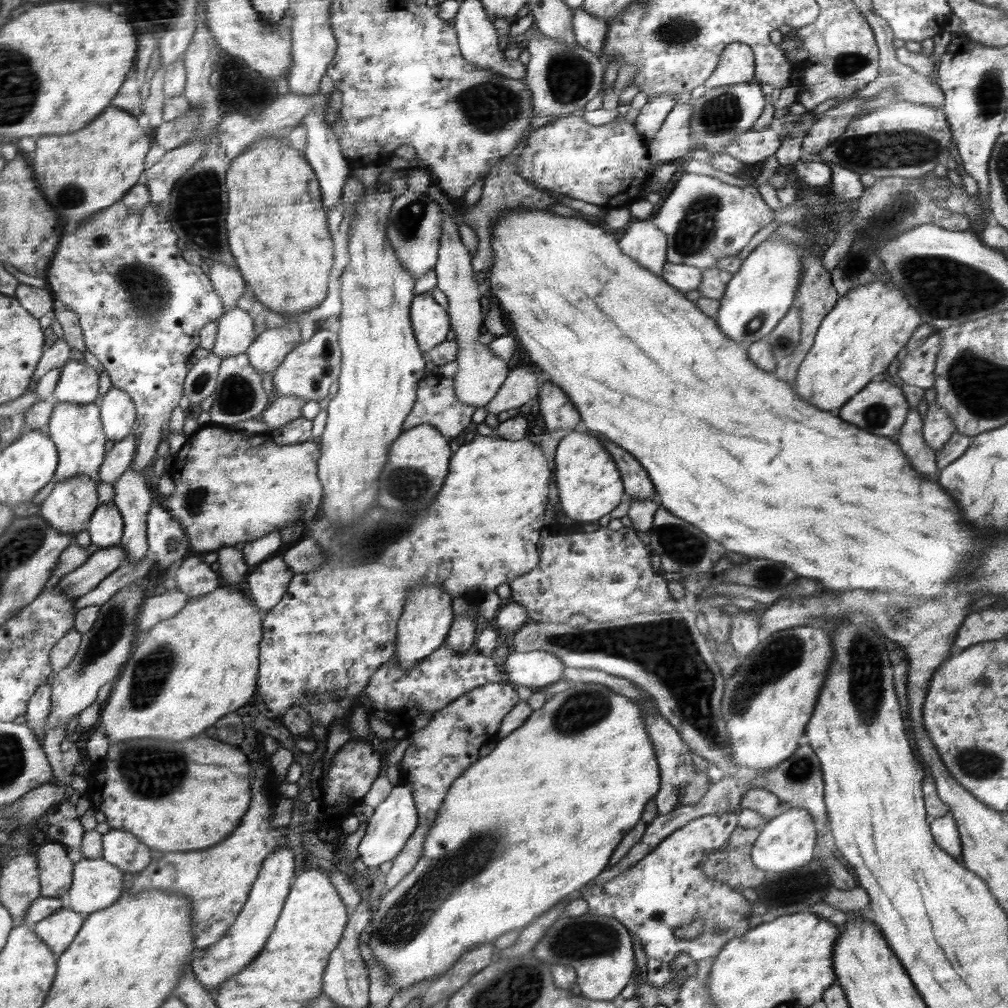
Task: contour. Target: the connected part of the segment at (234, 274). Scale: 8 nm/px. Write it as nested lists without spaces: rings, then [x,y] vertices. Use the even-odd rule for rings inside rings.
[[[222,262],[214,263],[210,271],[214,287],[225,300],[226,312],[237,308],[238,298],[245,293],[247,285],[241,271],[238,271],[234,266],[226,266]]]

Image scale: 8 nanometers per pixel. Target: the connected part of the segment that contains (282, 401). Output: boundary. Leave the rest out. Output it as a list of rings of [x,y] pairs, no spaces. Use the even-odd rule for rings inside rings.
[[[275,395],[269,405],[262,411],[262,421],[268,425],[269,430],[288,425],[301,416],[301,408],[306,402],[306,398],[298,397],[298,395]]]

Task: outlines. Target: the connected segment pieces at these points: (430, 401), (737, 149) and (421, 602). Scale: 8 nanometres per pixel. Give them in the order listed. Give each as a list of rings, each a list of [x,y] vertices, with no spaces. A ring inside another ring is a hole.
[[[428,376],[422,381],[422,385],[418,385],[418,400],[414,404],[408,420],[405,421],[404,431],[413,429],[418,425],[429,424],[437,427],[447,437],[456,437],[470,424],[472,412],[474,412],[472,405],[462,404],[462,401],[457,398],[457,388],[453,377]]]
[[[771,127],[764,130],[752,128],[740,134],[724,151],[745,163],[762,163],[781,146],[782,140],[775,131]]]
[[[424,584],[414,586],[405,602],[404,611],[397,625],[394,656],[401,663],[402,670],[410,670],[444,644],[444,638],[449,636],[448,628],[452,624],[452,606],[448,591],[442,590],[440,586]]]

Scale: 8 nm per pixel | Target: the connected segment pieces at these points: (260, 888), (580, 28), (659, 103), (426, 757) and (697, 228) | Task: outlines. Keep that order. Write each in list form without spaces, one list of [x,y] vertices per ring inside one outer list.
[[[282,845],[282,848],[278,848],[277,852],[270,853],[266,858],[261,874],[254,882],[253,892],[249,894],[249,904],[241,910],[240,916],[234,921],[233,928],[220,942],[206,950],[204,958],[192,961],[195,974],[208,988],[216,988],[224,984],[228,978],[238,974],[244,968],[244,964],[250,964],[256,958],[258,950],[268,940],[268,934],[274,932],[276,920],[280,920],[281,910],[296,881],[295,870],[294,851],[287,845]]]
[[[582,7],[573,12],[572,27],[576,43],[595,55],[602,55],[608,35],[608,22],[592,14],[587,14]]]
[[[662,94],[650,98],[640,109],[635,121],[632,122],[636,128],[635,132],[646,141],[652,141],[668,113],[677,104],[678,98],[678,96],[672,96],[672,94]]]
[[[489,682],[480,688],[472,689],[470,692],[458,697],[456,701],[440,709],[430,722],[422,729],[414,729],[408,738],[408,747],[404,752],[404,758],[399,762],[401,770],[401,783],[413,787],[417,810],[420,814],[420,822],[413,836],[406,841],[405,848],[401,850],[398,857],[392,860],[392,867],[386,873],[384,886],[386,889],[394,889],[401,884],[410,872],[413,872],[414,865],[418,864],[425,852],[425,842],[433,828],[442,804],[449,794],[453,782],[470,765],[476,763],[480,746],[494,738],[496,732],[501,730],[502,721],[508,716],[510,710],[518,704],[519,696],[512,684]]]
[[[686,173],[668,194],[652,223],[668,235],[668,263],[686,264],[702,270],[716,266],[718,260],[738,255],[761,228],[769,228],[774,212],[766,204],[758,188],[744,188],[722,182],[710,175]]]

